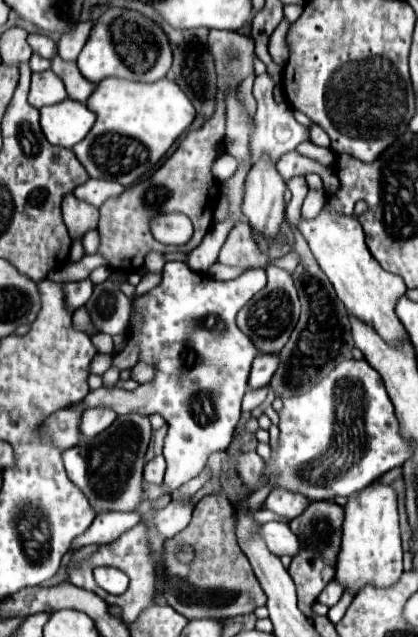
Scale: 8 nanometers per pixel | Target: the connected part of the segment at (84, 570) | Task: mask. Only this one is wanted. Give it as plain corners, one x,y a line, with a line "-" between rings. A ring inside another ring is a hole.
139,523
133,529
125,531
119,539
115,539
115,541
111,541
107,545
99,545
93,555
89,555
85,561
81,561
79,565
75,565
71,569
69,583
73,583
75,587
81,587
81,589
87,589
87,591
93,591
93,593
101,595
103,601
107,601
109,605
119,605
121,611
123,611
125,621
135,621
137,613
141,613
141,609
147,609
149,605
153,605
153,593
155,593
155,567
153,567
153,563
149,559
147,527
143,523
-
101,565
117,567
123,573
127,573
127,577
131,581
129,581
129,589
123,595
111,595
111,593
107,593
107,591
103,591
101,587
95,585
95,581
93,581
93,569
101,567

